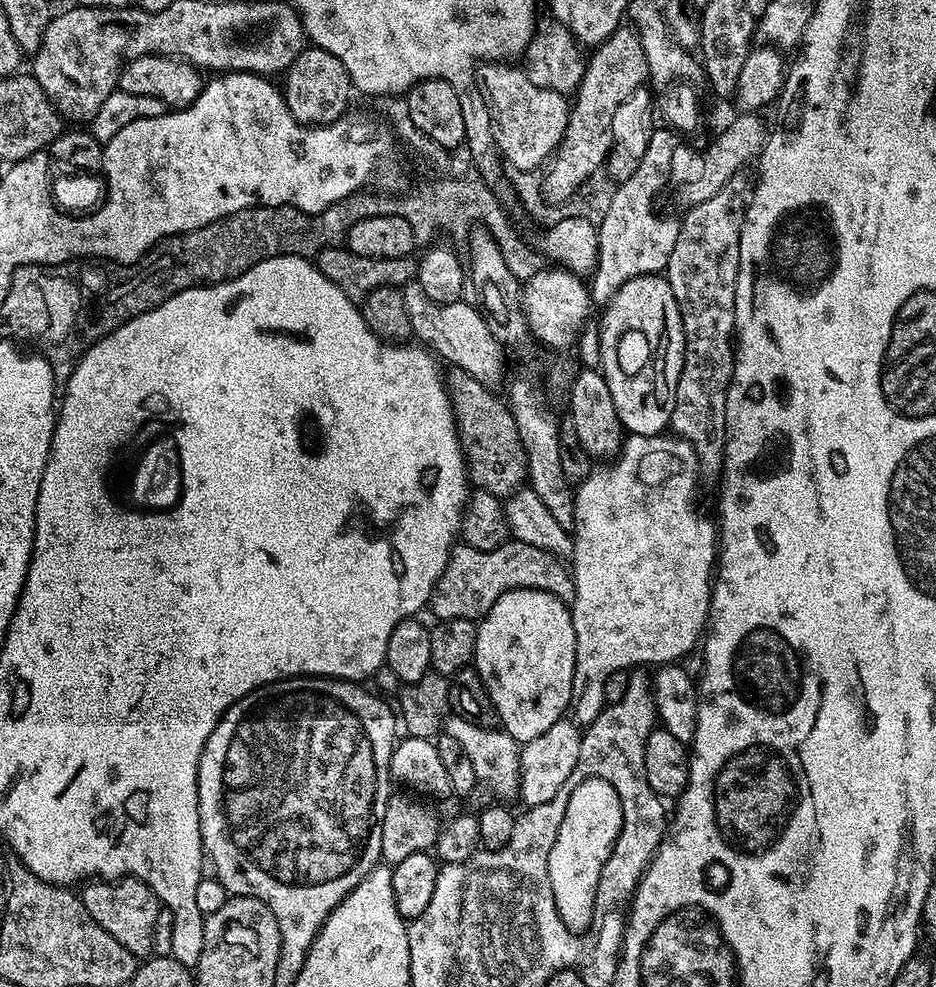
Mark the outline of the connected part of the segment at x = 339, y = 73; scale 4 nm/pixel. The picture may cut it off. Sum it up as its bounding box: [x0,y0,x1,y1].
[282,46,353,124]

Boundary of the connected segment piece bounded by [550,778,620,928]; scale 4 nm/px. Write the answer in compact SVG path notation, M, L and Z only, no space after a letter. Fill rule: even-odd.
M595 778L588 779L588 784L582 782L576 789L576 796L572 796L572 804L568 804L567 816L550 857L558 914L560 920L572 924L572 928L584 928L588 923L592 888L596 888L596 868L600 868L600 860L608 856L608 848L614 848L618 836L616 828L620 828L620 804L616 804L616 792ZM568 900L584 900L584 912L580 912L580 908L572 912Z

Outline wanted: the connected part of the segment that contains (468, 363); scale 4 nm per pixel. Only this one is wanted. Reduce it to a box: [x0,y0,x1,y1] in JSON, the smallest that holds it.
[403,282,505,385]

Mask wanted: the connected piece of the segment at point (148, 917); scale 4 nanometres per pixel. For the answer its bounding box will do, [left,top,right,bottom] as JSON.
[79,876,162,958]

